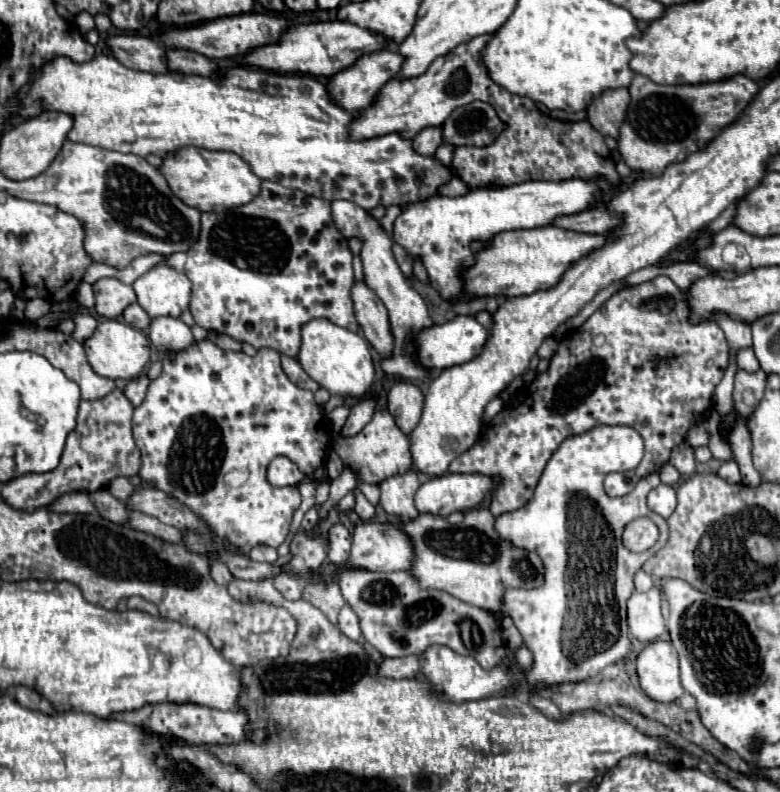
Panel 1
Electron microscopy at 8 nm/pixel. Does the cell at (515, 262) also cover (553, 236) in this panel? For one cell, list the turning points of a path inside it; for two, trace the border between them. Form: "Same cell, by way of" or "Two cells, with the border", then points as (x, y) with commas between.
Same cell, by way of (523, 238)

